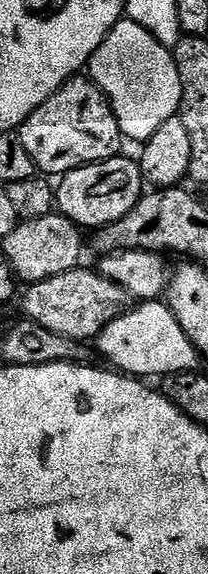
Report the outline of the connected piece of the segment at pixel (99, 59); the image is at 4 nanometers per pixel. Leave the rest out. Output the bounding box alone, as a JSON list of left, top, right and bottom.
[88,17,182,145]

